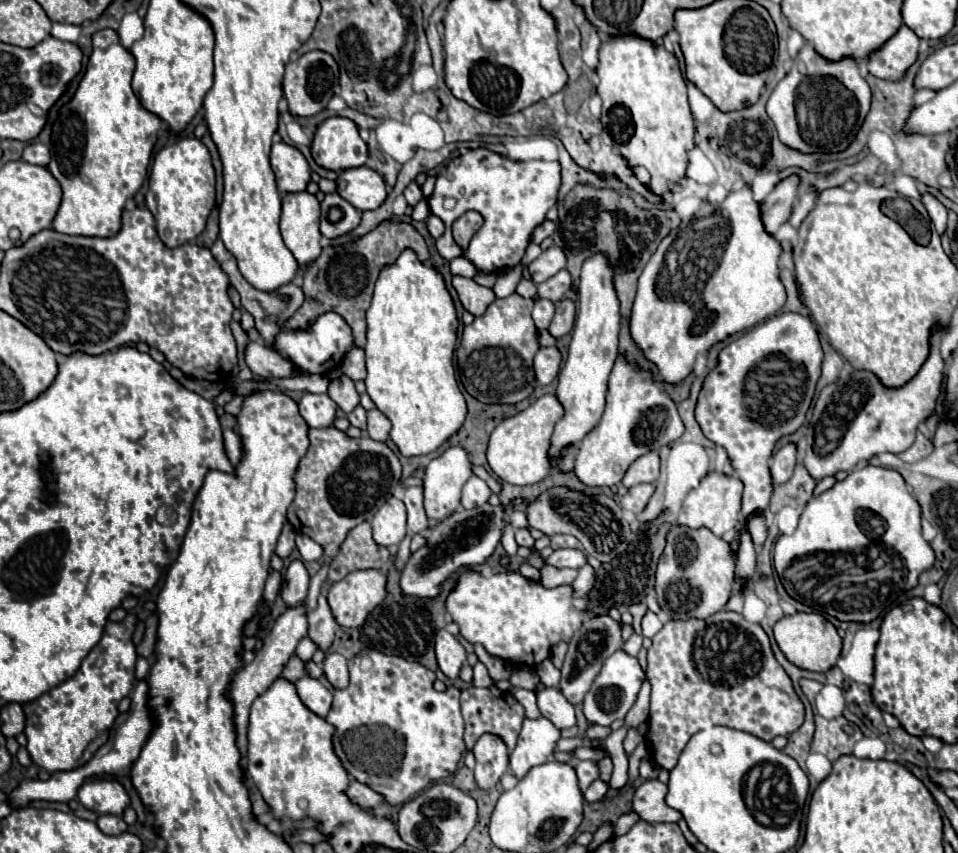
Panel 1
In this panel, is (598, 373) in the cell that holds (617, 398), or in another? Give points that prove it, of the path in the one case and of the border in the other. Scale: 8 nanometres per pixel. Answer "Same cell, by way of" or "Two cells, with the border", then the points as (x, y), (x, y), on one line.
Two cells, with the border (575, 466), (574, 457), (577, 452), (577, 444), (598, 425), (604, 414), (608, 381), (619, 354)

